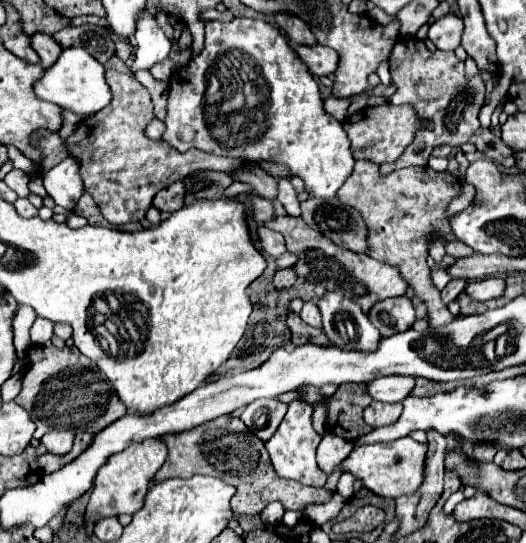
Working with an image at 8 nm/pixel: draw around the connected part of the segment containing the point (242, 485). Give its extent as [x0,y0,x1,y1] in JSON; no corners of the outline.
[152,415,332,515]

